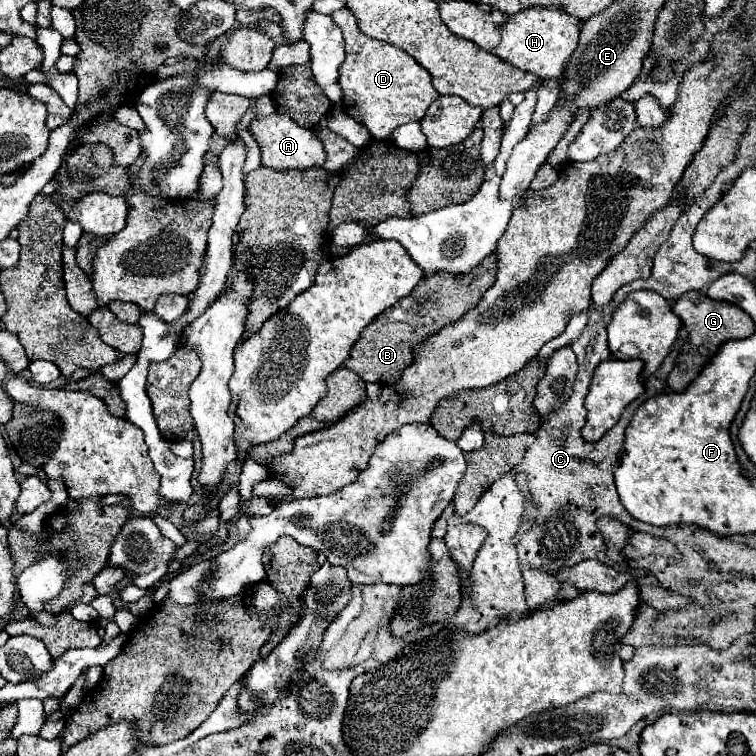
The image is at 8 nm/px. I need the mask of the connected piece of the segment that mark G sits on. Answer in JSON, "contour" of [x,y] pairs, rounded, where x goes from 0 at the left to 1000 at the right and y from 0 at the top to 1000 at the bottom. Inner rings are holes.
{"contour":[[[926,385],[905,388],[897,398],[892,398],[889,409],[905,427],[910,438],[910,451],[923,451],[923,456],[955,456],[966,448],[987,448],[997,440],[997,425],[979,406],[963,398],[939,396],[934,388]]]}

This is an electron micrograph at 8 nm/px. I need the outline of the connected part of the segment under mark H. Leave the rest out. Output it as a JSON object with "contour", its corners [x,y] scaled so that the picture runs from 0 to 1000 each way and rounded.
{"contour":[[[701,9],[675,20],[675,28],[664,33],[664,49],[653,73],[664,81],[696,94],[706,97],[714,104],[741,104],[743,86],[754,78],[754,70],[765,62],[765,44],[770,28],[765,22],[754,22],[746,12],[738,9]]]}

